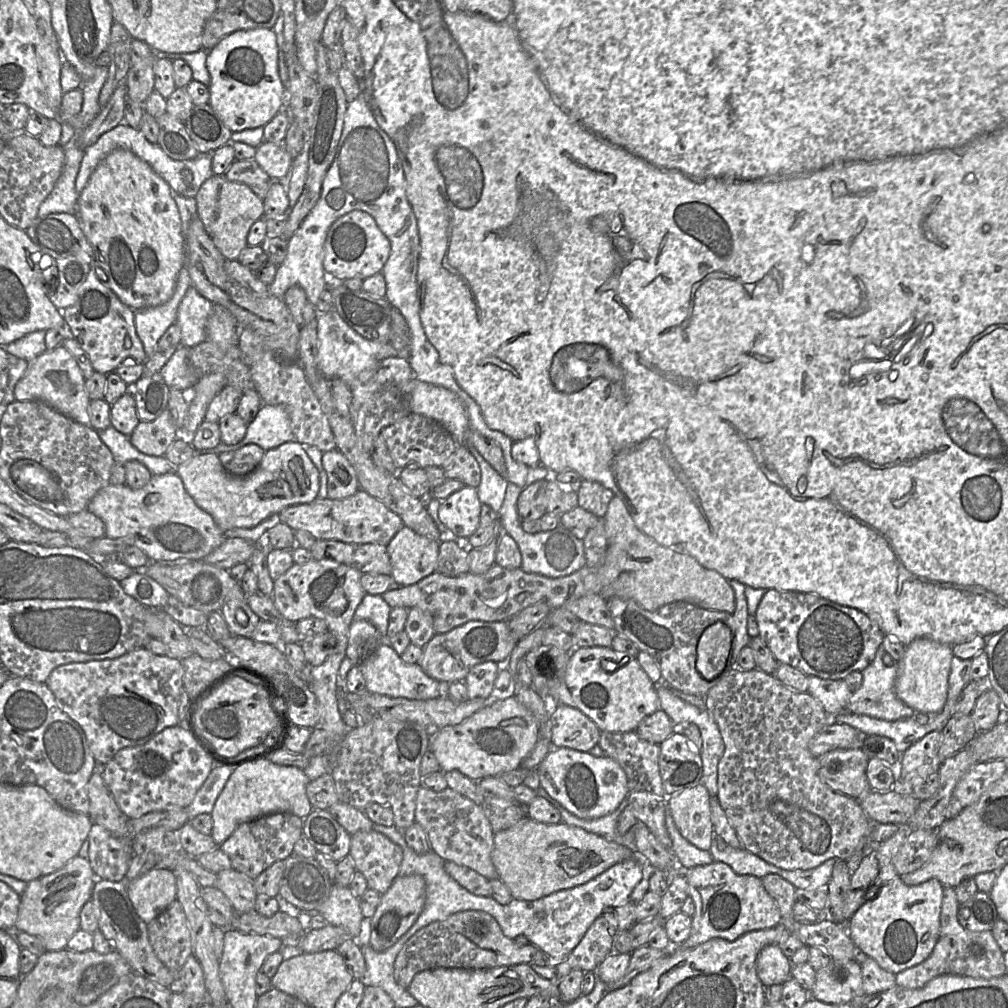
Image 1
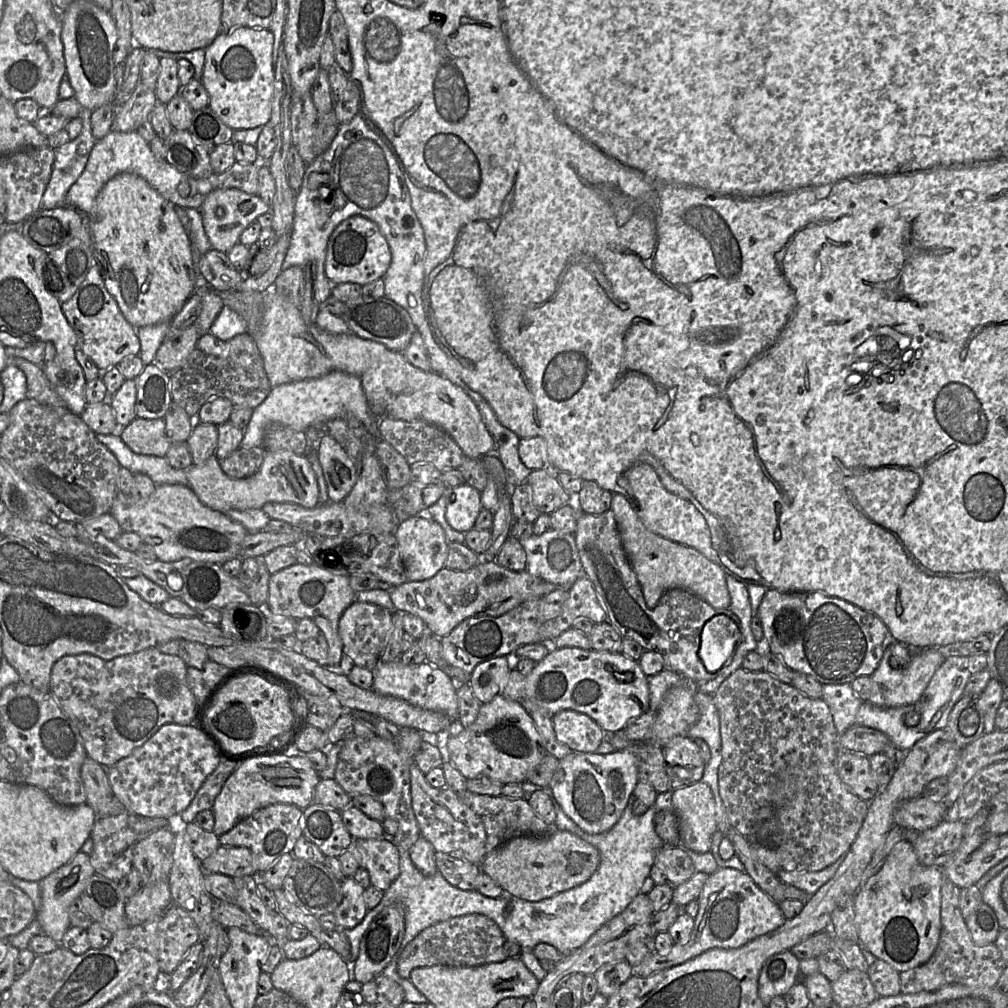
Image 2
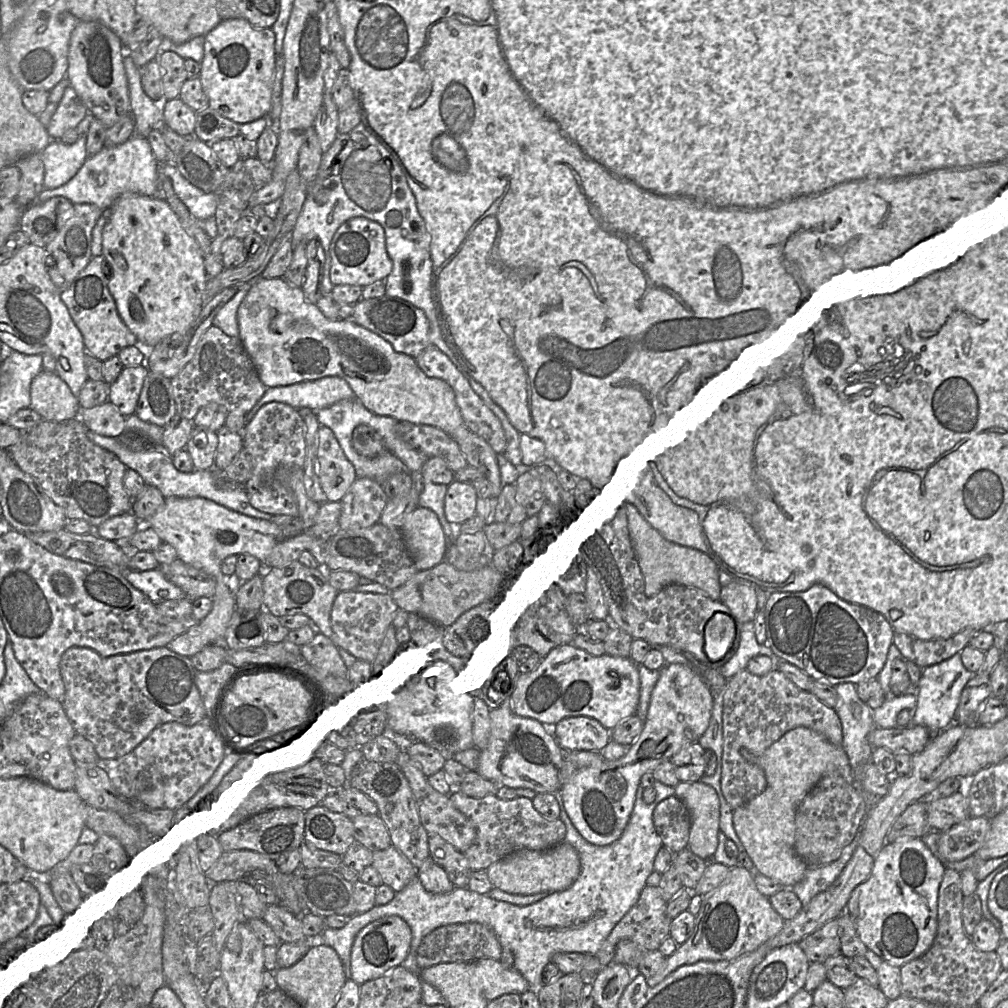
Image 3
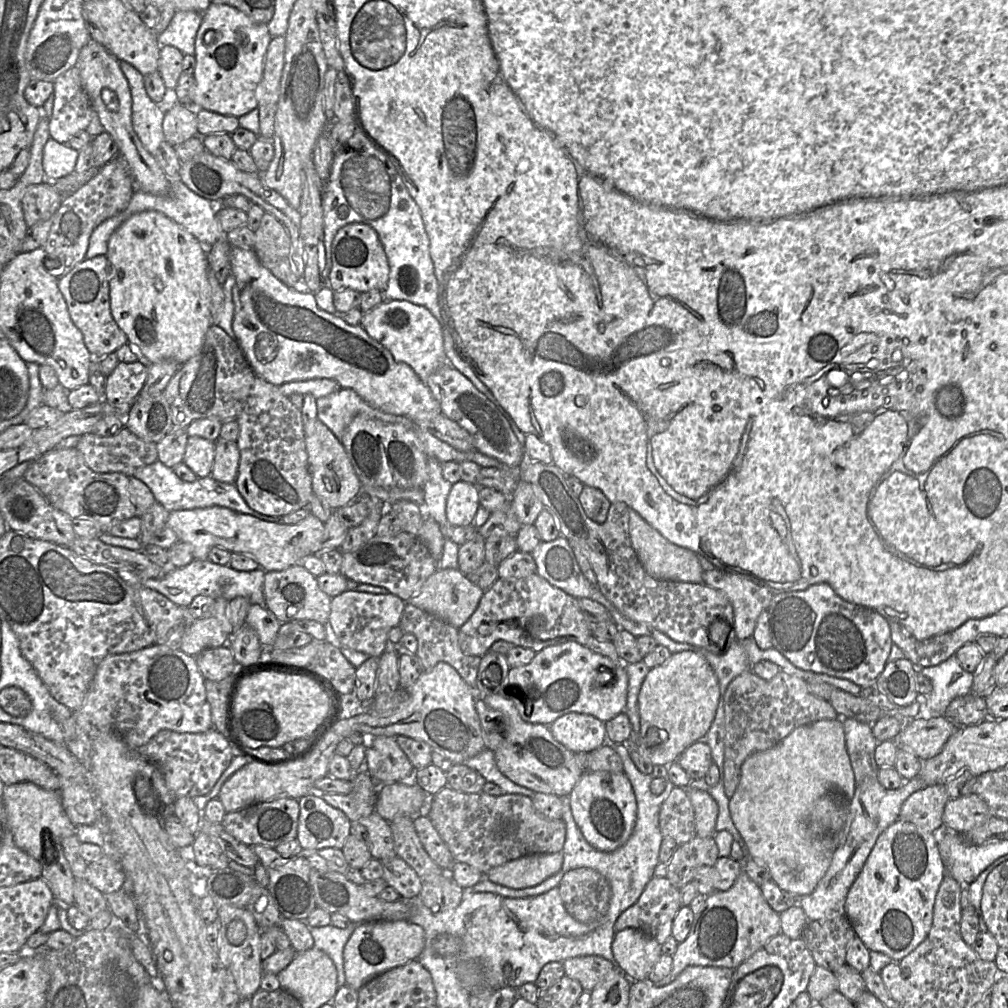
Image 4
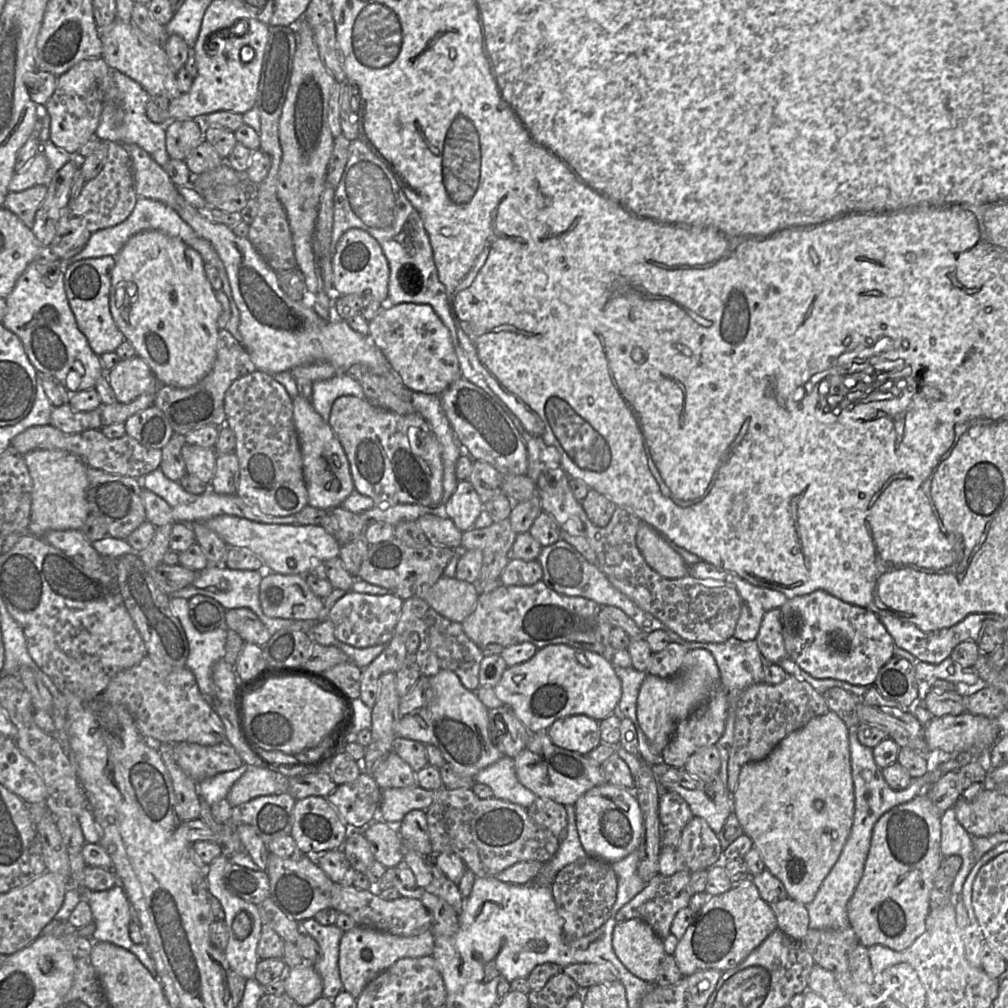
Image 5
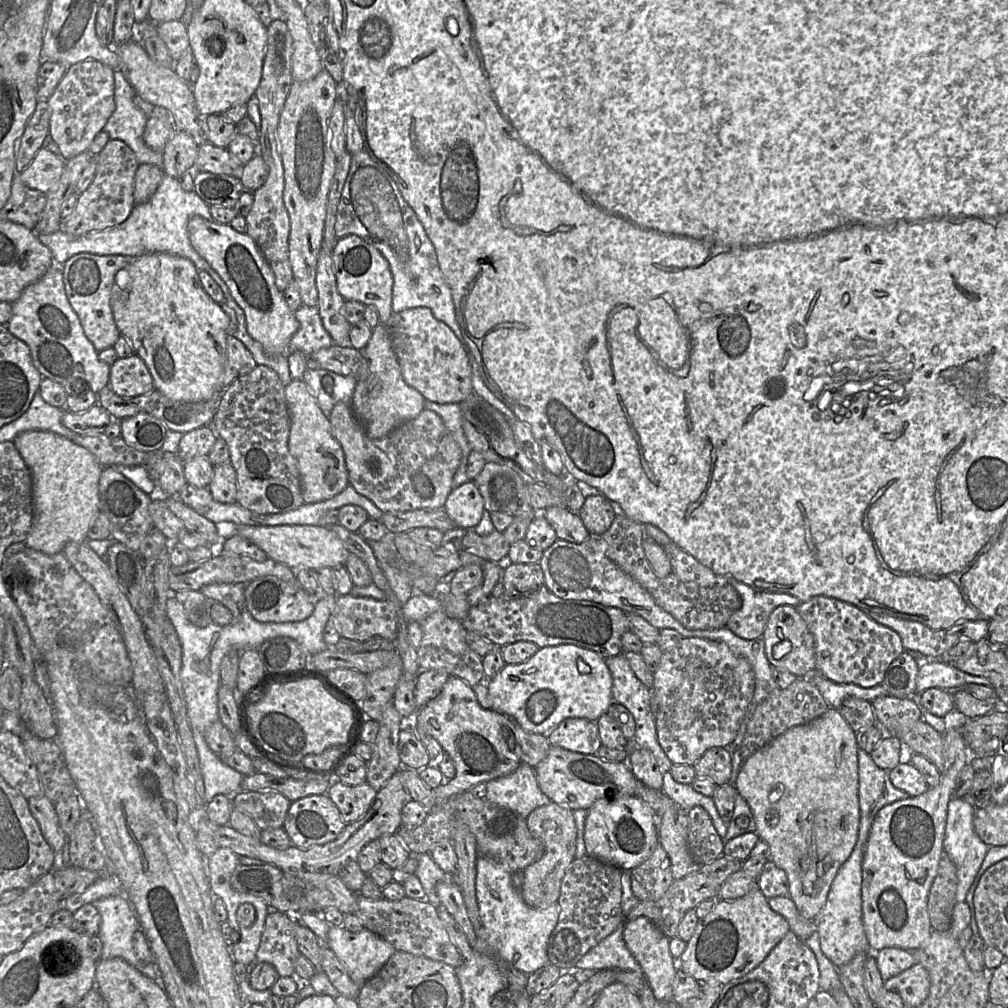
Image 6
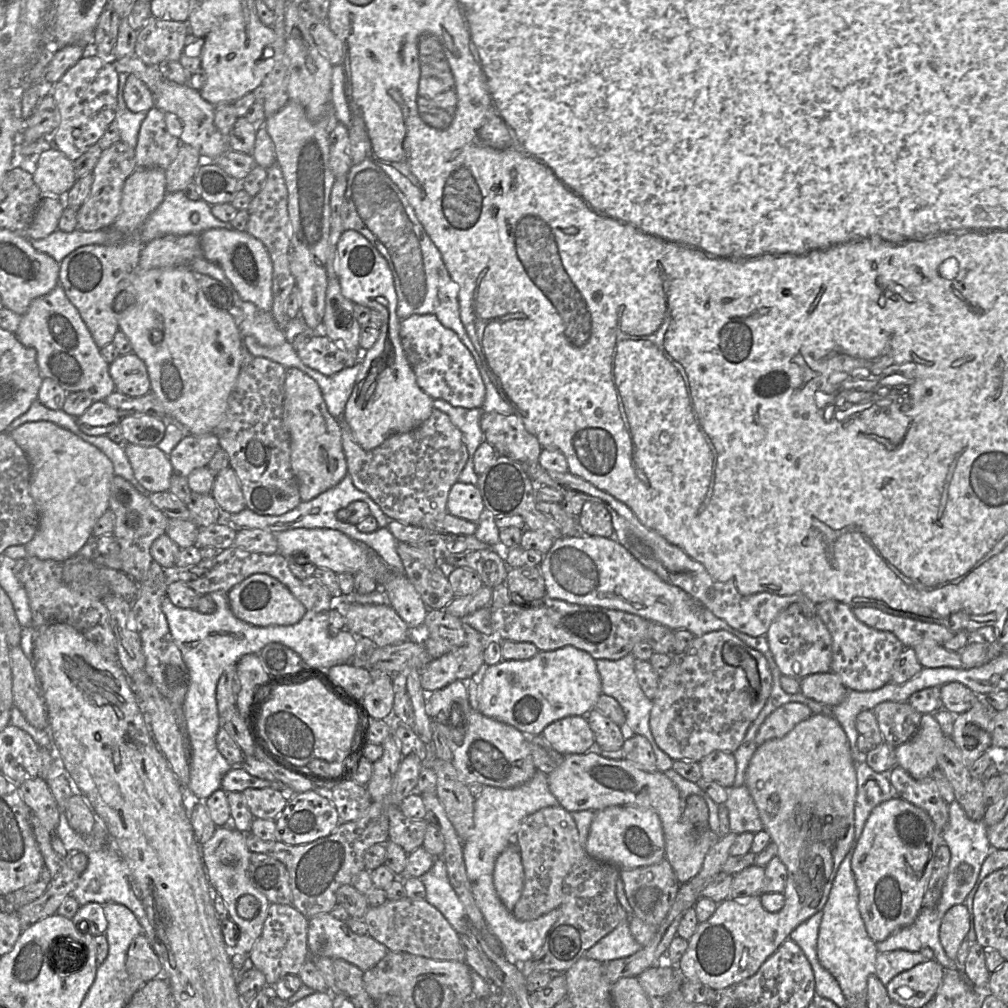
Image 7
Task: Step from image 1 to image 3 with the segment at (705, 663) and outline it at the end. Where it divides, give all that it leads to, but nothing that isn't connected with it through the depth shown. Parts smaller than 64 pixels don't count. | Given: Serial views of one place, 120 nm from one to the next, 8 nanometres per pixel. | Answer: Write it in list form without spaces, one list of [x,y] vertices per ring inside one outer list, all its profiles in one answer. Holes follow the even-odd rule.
[[[716,612],[705,625],[704,651],[712,662],[721,660],[734,643],[737,623],[732,615]]]

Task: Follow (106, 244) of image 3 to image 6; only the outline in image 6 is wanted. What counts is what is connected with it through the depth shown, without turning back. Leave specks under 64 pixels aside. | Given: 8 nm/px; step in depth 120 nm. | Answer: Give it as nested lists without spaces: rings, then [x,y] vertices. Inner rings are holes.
[[[148,253],[131,259],[114,279],[110,306],[115,323],[142,358],[153,378],[154,387],[174,401],[207,401],[219,391],[227,359],[229,317],[220,304],[204,290],[198,271],[189,259],[168,253]]]

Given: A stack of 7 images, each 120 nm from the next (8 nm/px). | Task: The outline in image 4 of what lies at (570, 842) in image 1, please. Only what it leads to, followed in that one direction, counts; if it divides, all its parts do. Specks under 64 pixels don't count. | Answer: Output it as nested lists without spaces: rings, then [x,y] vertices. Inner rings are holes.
[[[563,853],[525,855],[493,867],[484,876],[490,881],[513,889],[532,887],[557,873]]]

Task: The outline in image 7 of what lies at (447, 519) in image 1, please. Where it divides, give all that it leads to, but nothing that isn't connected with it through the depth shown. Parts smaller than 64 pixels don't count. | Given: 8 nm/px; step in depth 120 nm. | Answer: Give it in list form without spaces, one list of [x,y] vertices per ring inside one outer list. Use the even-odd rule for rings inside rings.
[[[457,481],[449,490],[447,512],[453,516],[478,522],[485,510],[482,496],[476,485]]]

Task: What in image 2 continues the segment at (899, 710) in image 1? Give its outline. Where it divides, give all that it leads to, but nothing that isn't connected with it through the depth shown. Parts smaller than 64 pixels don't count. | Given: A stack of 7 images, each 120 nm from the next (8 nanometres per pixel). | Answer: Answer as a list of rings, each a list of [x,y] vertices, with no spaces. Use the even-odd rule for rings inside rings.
[[[889,646],[885,650],[878,667],[870,675],[872,686],[867,702],[888,708],[916,704],[927,688],[933,674],[946,659],[946,650],[937,648],[917,650],[912,654],[912,659],[906,667],[895,669],[889,664],[889,658],[892,655],[892,649]]]

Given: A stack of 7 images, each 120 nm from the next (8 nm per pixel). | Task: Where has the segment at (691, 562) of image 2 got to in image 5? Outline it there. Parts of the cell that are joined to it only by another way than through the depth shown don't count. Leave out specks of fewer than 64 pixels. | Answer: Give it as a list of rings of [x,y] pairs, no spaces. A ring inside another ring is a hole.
[[[640,523],[636,534],[636,545],[646,563],[661,576],[677,579],[688,575],[689,567],[682,556],[649,524]]]

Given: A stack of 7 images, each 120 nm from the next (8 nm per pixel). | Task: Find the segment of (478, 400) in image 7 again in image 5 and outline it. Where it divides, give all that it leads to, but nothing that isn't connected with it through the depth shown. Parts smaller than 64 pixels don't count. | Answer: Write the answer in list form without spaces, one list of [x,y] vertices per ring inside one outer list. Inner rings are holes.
[[[429,304],[383,305],[368,326],[369,339],[381,350],[393,371],[411,391],[441,395],[461,377],[449,330]]]

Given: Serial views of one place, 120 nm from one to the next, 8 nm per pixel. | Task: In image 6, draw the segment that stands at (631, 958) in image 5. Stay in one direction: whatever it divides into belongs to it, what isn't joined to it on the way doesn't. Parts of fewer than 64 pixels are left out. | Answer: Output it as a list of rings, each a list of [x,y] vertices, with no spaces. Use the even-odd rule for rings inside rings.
[[[641,916],[625,922],[623,939],[628,950],[640,965],[655,998],[662,1002],[674,1001],[673,986],[678,961],[676,961],[670,953],[670,938],[666,937],[652,921]]]

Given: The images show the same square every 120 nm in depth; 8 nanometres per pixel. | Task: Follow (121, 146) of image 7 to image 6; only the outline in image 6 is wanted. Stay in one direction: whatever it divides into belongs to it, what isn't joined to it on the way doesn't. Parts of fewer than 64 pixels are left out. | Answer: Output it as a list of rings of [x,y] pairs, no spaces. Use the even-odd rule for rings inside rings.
[[[110,139],[96,155],[96,165],[94,180],[80,194],[73,212],[60,223],[60,230],[74,237],[119,225],[128,218],[135,206],[134,177],[140,164],[132,149],[121,140]]]

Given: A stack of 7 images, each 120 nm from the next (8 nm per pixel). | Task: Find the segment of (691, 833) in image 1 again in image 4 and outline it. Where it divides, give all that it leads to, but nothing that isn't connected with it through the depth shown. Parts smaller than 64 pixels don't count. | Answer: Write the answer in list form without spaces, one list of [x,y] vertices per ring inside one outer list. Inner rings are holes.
[[[688,789],[687,795],[695,813],[696,835],[714,837],[719,811],[717,802],[708,792],[698,789]]]

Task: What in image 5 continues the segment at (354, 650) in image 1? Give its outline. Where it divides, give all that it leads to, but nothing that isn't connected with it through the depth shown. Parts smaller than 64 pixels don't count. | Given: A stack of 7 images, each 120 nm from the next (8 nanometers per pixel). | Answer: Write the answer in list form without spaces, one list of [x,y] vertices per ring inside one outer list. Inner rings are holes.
[[[350,590],[335,602],[329,611],[328,619],[333,624],[334,635],[338,641],[356,648],[375,646],[383,633],[394,631],[400,618],[403,601],[392,593],[371,595]]]

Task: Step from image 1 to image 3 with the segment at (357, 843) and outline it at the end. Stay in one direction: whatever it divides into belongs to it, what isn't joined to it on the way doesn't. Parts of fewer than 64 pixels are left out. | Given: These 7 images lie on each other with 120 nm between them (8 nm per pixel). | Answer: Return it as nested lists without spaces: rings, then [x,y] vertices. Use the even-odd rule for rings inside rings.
[[[393,845],[372,854],[372,864],[379,873],[381,882],[394,892],[402,890],[416,877],[416,868]]]

